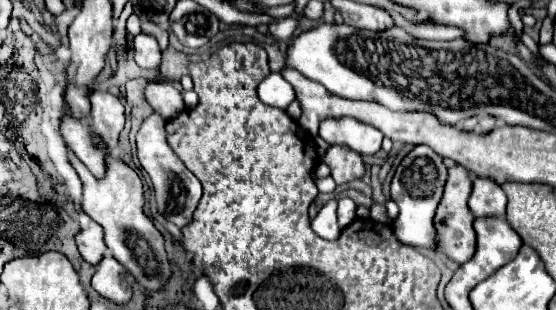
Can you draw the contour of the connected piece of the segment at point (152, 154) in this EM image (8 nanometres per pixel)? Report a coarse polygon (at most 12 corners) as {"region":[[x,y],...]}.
{"region":[[164,118],[136,134],[158,212],[178,228],[192,222],[200,180],[166,144]]}

